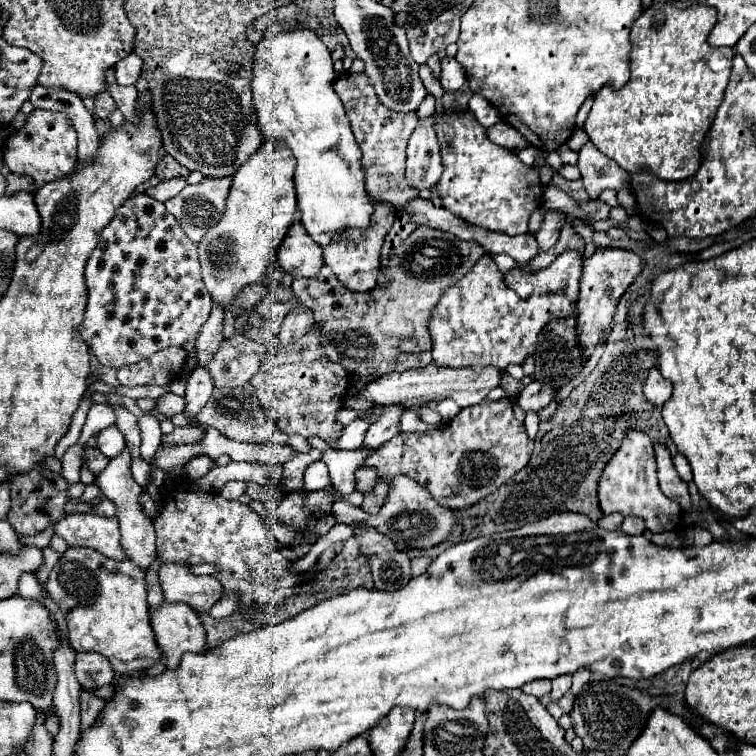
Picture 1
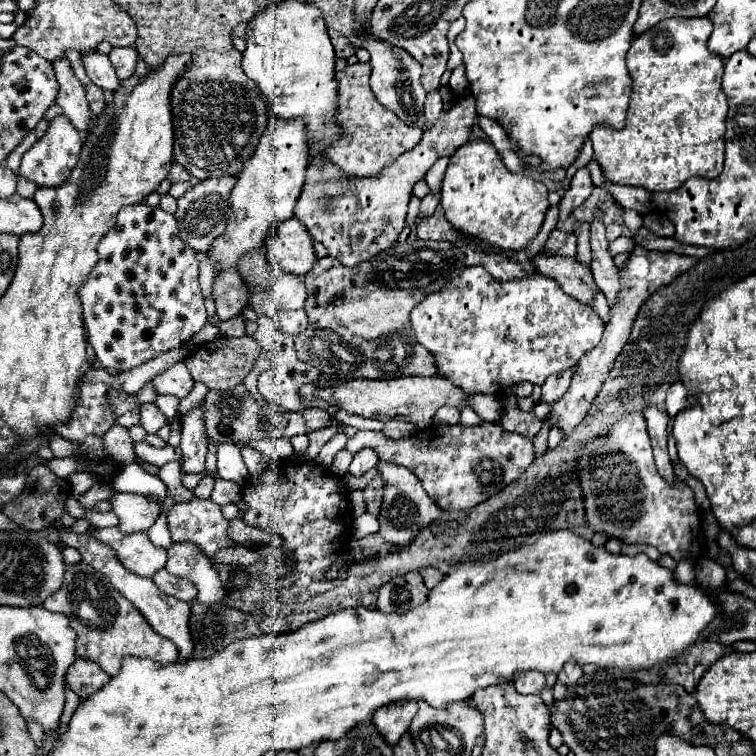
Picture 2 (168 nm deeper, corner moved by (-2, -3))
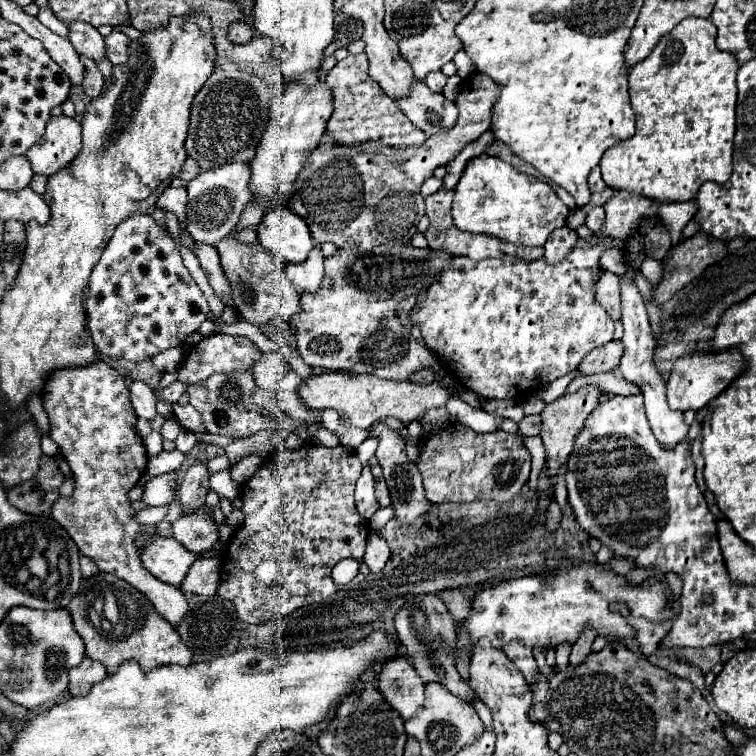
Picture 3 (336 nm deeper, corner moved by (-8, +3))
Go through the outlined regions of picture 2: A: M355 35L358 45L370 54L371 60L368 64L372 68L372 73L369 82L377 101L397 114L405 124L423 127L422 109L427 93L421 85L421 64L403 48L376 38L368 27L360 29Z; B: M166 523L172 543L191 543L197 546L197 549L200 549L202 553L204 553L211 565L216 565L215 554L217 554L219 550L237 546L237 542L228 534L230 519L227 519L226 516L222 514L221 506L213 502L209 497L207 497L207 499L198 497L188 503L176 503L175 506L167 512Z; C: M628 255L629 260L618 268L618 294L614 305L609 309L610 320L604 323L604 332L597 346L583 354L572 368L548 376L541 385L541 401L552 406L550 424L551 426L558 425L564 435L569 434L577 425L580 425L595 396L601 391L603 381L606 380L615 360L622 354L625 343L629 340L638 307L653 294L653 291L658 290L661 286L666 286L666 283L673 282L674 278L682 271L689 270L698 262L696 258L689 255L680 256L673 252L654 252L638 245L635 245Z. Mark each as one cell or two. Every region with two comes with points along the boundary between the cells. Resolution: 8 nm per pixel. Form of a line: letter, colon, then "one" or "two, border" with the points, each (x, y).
A: one
B: one
C: two, border (572, 368), (573, 372), (568, 387), (552, 406)

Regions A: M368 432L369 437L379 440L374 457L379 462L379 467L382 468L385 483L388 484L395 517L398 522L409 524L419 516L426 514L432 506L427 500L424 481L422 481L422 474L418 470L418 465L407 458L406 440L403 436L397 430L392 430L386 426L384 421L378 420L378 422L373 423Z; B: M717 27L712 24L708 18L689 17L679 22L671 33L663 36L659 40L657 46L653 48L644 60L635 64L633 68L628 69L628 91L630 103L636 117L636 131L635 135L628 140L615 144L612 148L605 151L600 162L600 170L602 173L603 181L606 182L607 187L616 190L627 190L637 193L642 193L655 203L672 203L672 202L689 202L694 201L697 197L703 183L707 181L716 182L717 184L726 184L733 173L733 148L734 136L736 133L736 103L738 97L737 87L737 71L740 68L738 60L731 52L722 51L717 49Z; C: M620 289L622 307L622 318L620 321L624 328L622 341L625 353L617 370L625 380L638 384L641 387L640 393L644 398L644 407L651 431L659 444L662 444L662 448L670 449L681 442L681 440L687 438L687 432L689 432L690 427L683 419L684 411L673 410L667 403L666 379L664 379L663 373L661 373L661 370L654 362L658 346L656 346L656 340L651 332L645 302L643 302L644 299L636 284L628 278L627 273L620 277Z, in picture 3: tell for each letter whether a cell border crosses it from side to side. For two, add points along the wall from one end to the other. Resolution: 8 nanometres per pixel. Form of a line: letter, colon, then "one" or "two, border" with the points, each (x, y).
A: one
B: one
C: one

